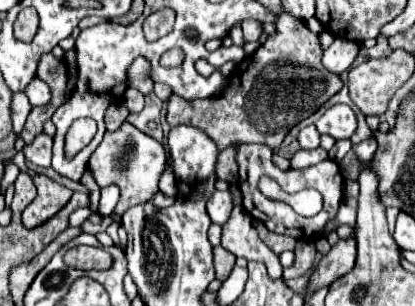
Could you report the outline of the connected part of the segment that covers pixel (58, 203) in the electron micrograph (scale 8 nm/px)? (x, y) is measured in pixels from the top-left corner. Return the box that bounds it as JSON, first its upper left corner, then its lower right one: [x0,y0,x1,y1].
[22,175,72,229]

